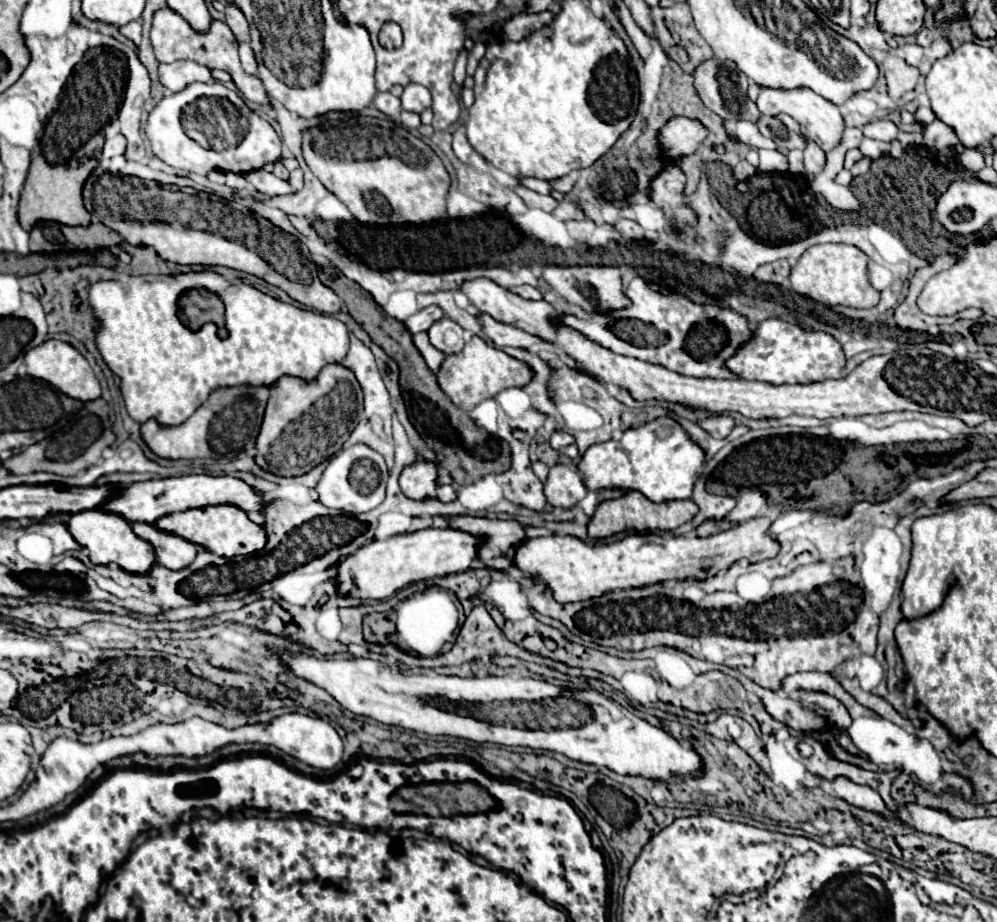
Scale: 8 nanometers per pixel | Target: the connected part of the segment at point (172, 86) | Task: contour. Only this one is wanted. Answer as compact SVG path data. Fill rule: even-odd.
M175 61L169 65L165 63L159 65L159 81L169 91L177 93L195 81L209 83L213 81L213 77L211 77L211 69L207 69L205 65L197 65L195 61Z

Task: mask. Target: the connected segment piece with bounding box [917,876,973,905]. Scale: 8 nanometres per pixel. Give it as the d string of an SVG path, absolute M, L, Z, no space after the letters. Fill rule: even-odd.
M918 876L917 879L920 886L933 901L955 905L955 903L963 903L965 899L973 899L971 893L967 893L966 890L957 885L951 885L951 883L938 879L928 879L923 876Z

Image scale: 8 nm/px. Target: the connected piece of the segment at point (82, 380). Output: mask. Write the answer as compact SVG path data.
M45 341L41 343L37 349L31 349L29 353L25 353L25 365L27 366L27 373L31 377L49 381L51 385L55 385L59 391L63 391L65 395L79 399L79 401L91 401L101 397L101 387L99 381L91 369L91 365L87 363L87 359L69 343L63 341Z

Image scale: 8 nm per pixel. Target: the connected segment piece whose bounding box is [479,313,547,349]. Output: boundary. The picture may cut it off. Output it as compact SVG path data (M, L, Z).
M479 315L481 321L483 321L483 331L485 335L497 345L497 347L531 347L531 345L541 345L541 343L547 343L547 341L541 341L541 337L533 337L531 333L525 333L523 329L517 329L515 325L505 325L489 315Z

